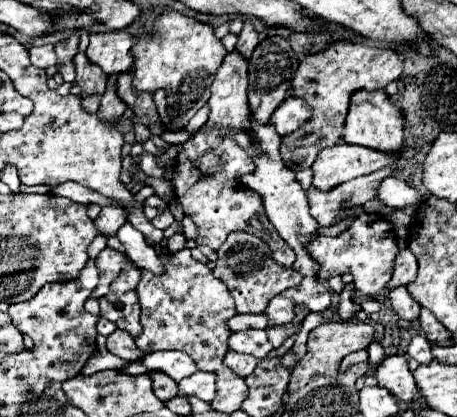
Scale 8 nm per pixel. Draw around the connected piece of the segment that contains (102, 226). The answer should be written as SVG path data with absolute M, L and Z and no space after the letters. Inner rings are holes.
M105 206L95 218L95 228L105 238L115 236L115 230L119 230L119 226L123 224L125 224L125 212L117 206Z

